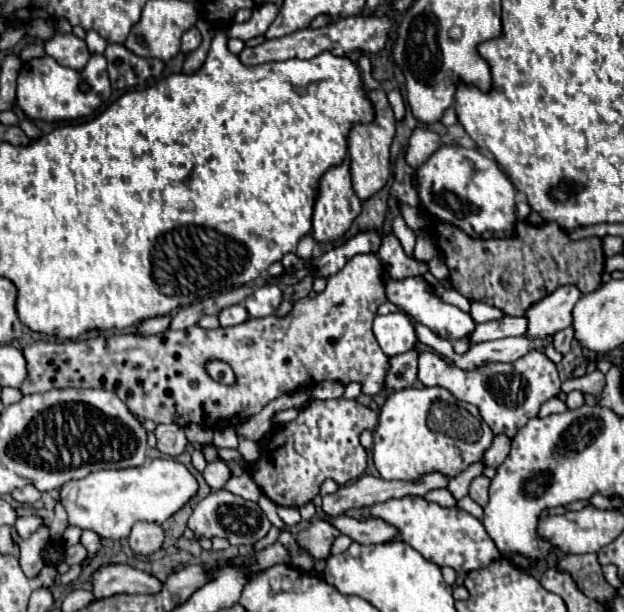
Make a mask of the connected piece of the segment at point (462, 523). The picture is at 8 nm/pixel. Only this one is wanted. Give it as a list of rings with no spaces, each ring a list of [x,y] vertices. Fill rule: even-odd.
[[[406,496],[400,500],[388,500],[370,508],[358,508],[358,510],[350,510],[346,512],[348,516],[354,518],[382,518],[388,524],[396,526],[400,530],[400,536],[396,540],[402,540],[406,544],[410,544],[412,548],[416,548],[426,560],[432,560],[438,566],[450,566],[454,568],[458,574],[466,574],[478,568],[488,566],[492,560],[502,558],[502,554],[496,550],[494,542],[490,540],[490,536],[486,534],[482,522],[478,518],[474,518],[472,514],[468,514],[466,510],[452,506],[452,508],[440,508],[438,504],[426,502],[424,498],[418,496]]]

